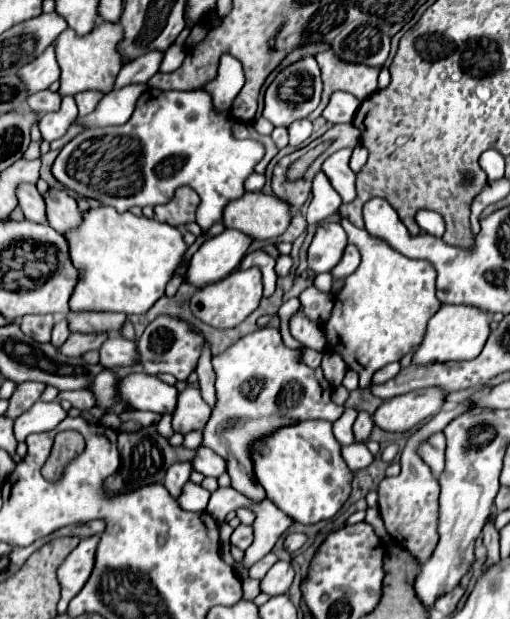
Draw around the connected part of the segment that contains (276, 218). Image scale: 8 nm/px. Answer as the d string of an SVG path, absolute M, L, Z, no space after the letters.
M244 193L226 205L222 225L238 229L254 241L274 241L290 223L292 209L274 195Z

